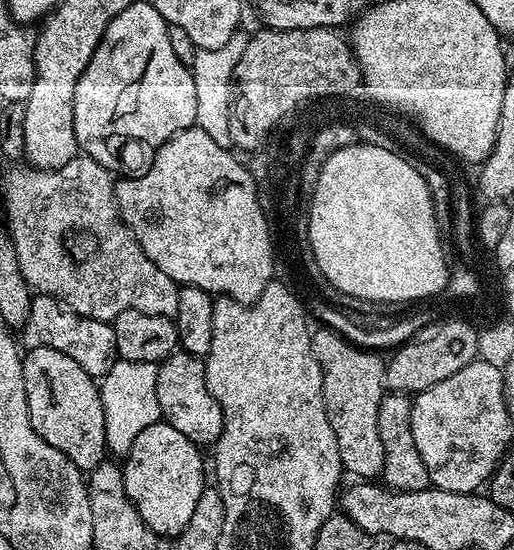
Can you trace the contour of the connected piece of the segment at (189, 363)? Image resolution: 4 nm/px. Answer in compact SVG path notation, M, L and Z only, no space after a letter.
M174 352L162 360L157 368L157 391L161 417L171 424L171 428L183 432L183 436L187 436L187 440L199 448L209 448L216 444L223 432L223 412L207 388L205 364L200 357Z

